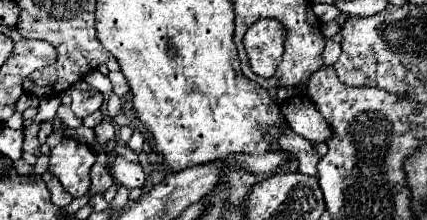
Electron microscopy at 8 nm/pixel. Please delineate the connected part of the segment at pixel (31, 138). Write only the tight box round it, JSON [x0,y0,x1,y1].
[23,123,41,155]

